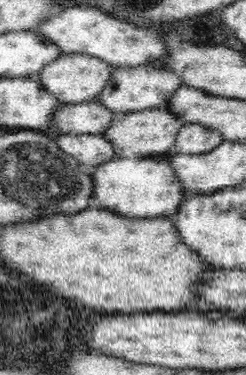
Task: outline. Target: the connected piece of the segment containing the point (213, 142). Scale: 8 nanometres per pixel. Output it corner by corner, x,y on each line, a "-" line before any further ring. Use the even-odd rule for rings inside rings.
182,124
174,144
174,150
181,154
208,153
223,144
221,135
216,130
198,124

